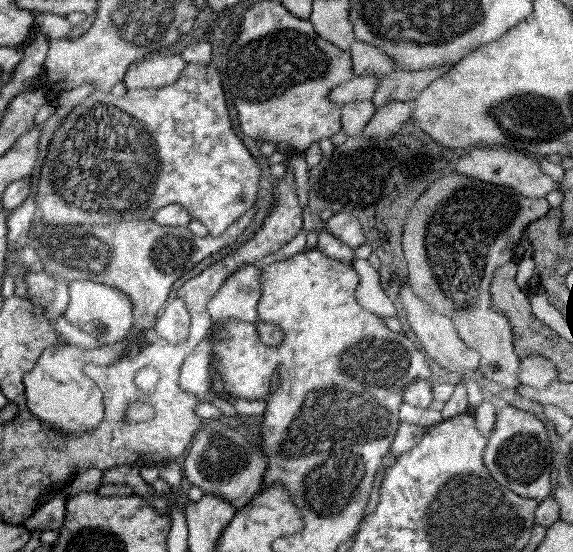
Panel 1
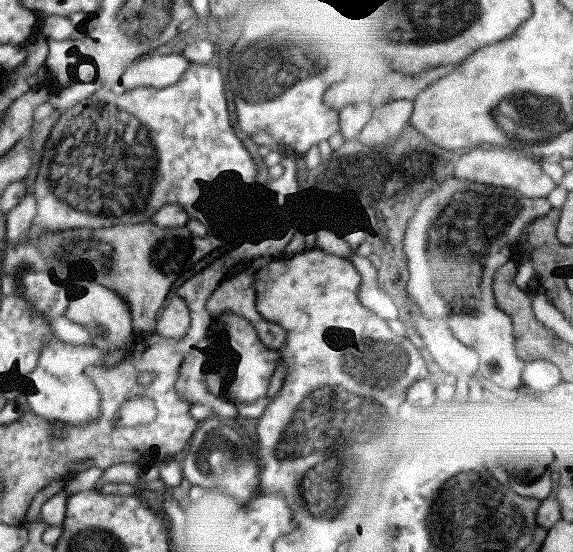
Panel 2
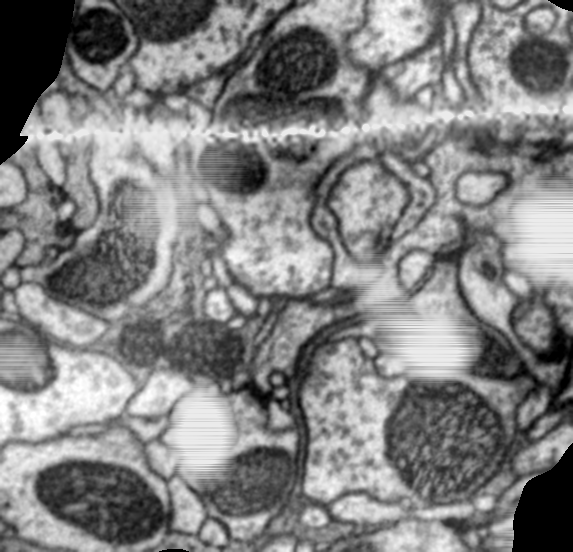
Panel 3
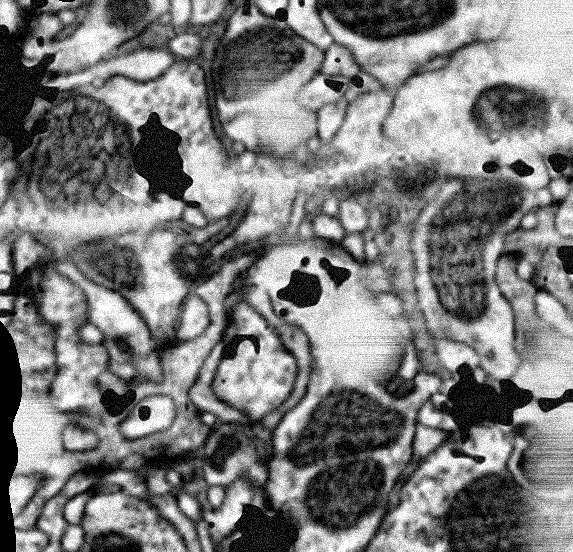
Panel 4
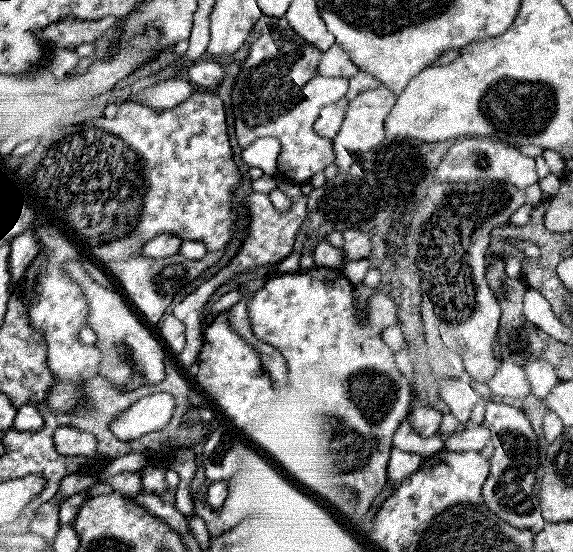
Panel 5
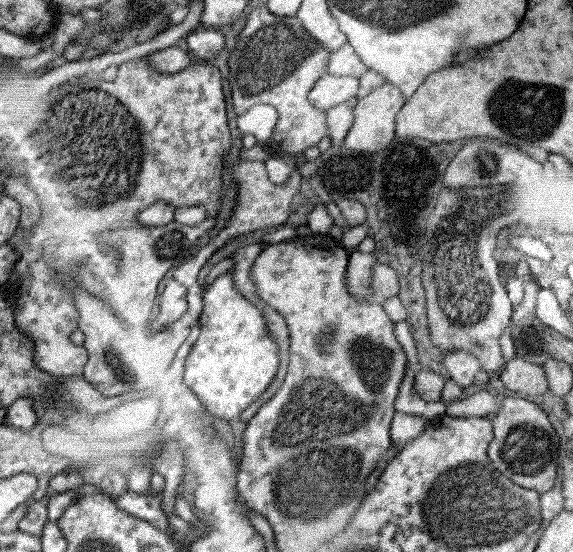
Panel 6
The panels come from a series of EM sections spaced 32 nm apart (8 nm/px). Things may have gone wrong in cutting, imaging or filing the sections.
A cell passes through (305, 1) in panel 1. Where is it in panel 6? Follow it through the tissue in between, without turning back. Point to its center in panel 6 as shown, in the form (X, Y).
(285, 2)

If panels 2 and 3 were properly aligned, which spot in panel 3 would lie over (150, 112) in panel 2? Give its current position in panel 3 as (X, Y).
(381, 471)

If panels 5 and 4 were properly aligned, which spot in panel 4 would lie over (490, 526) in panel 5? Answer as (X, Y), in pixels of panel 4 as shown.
(518, 498)

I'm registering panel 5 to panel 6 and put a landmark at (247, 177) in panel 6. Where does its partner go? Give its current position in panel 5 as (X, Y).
(251, 208)

